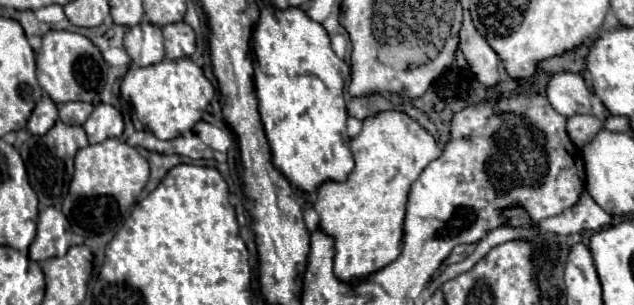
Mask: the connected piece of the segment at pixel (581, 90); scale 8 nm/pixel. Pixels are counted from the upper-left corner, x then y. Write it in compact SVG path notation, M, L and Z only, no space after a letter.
M571 72L553 74L547 84L547 100L565 118L575 114L591 114L591 92L583 78Z

